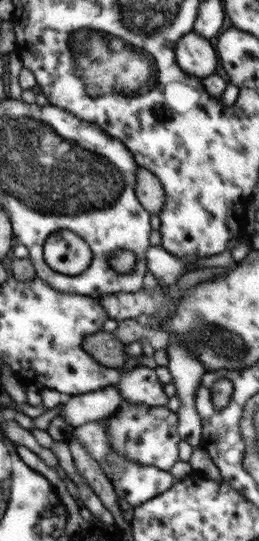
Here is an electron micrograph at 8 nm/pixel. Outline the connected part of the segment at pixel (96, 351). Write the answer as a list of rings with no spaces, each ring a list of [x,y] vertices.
[[[104,330],[86,336],[82,342],[82,349],[92,355],[92,359],[96,359],[99,365],[116,369],[122,368],[127,361],[124,347],[113,333]]]

